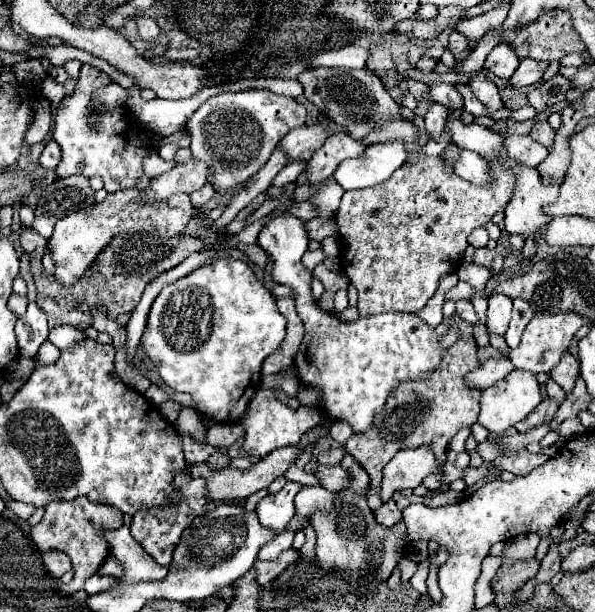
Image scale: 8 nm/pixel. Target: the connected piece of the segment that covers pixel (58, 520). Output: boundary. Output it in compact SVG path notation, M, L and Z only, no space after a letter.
M77 497L73 501L53 501L45 507L43 519L35 527L31 527L31 537L41 553L47 553L47 551L67 553L75 572L70 583L56 584L59 593L71 595L83 589L85 581L99 571L101 563L107 559L107 553L109 553L107 551L109 543L105 539L105 533L119 529L119 525L123 525L123 513L119 509L103 503L91 503L87 497Z

